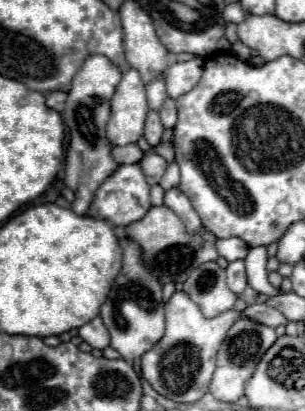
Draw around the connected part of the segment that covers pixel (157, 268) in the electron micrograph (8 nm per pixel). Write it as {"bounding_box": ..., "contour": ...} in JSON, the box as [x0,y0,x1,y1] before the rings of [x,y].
{"bounding_box":[123,205,219,285],"contour":[[[165,205],[151,207],[149,213],[141,221],[127,225],[123,229],[123,233],[125,233],[125,237],[129,237],[133,243],[139,245],[143,265],[147,265],[147,269],[159,279],[161,285],[183,283],[185,277],[189,277],[189,273],[195,267],[199,267],[201,263],[207,263],[207,261],[215,261],[219,257],[215,251],[213,233],[205,231],[201,237],[193,237],[193,235],[185,233],[181,219],[171,209],[167,209]]]}

